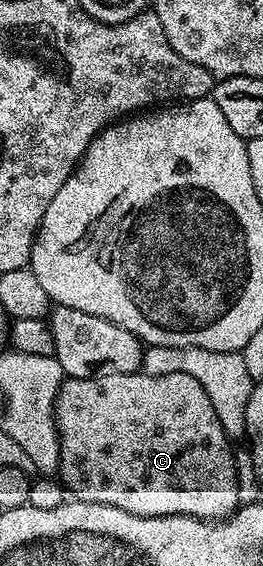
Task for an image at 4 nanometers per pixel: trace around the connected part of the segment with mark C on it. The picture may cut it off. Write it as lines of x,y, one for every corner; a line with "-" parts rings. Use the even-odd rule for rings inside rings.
142,371
137,373
114,373
113,375
101,375
100,377
86,377
85,379
77,379
76,377
67,377
63,384
59,386
59,394
55,396
55,426
59,432
59,468
57,470
58,480
61,482
64,490
74,500
88,501
89,503
105,503
109,507
121,507
121,511
129,511
133,515
145,515
146,517
164,517
165,515
185,515
186,517
196,517
202,521
222,521
223,518
231,516
236,509
239,508
241,502
239,500
239,492
237,491
237,467
235,466
235,455
233,445
225,431
222,430
221,422
217,419
217,414
213,411
213,405
209,401
209,397
205,393
204,387
197,383
197,379
193,379
190,375
149,375

